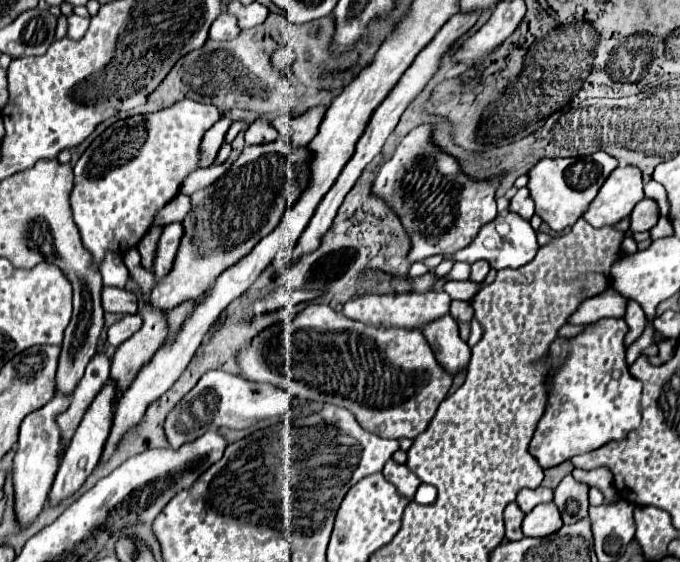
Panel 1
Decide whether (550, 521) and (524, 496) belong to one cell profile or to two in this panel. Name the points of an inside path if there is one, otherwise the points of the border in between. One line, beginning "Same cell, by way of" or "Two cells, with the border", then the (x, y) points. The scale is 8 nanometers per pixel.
Two cells, with the border (525, 515), (529, 514), (536, 506), (538, 506), (538, 504), (553, 501)

